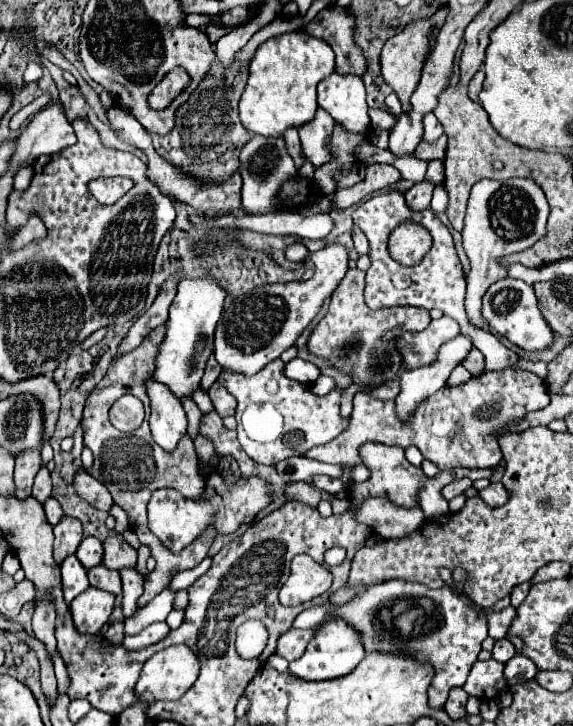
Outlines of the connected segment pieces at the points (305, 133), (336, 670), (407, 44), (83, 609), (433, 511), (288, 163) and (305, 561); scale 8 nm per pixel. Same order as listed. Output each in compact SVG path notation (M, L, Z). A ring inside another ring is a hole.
M318 108L316 116L310 124L300 126L300 130L298 130L300 142L302 142L302 152L312 162L314 168L320 168L322 164L328 164L332 160L332 152L330 152L332 130L334 130L334 122L328 116L328 112L324 112L322 108Z
M340 620L338 622L328 622L312 638L306 654L302 658L290 662L290 672L294 676L309 681L332 680L332 678L340 678L340 676L346 676L348 672L352 672L364 656L366 656L366 652L362 648L360 634L354 628L350 628L348 624L344 624Z
M442 6L442 8L438 8L438 12L432 18L418 20L418 22L406 26L402 32L394 34L382 48L382 76L384 76L386 84L390 84L394 88L394 92L398 94L404 112L410 110L410 96L416 90L416 84L420 80L420 72L422 72L424 58L428 52L428 38L438 34L446 16L448 16L448 6Z
M92 586L84 594L76 596L76 600L70 602L74 628L80 634L98 634L112 614L114 598L116 596L112 596L110 592Z
M456 468L456 470L444 470L444 472L438 472L434 478L430 478L426 482L426 486L420 490L420 508L424 510L426 518L438 518L442 514L448 514L448 502L442 498L440 490L454 482L454 480L460 480L464 477L471 479L472 481L490 478L492 476L492 470L464 470L464 468Z
M254 136L242 148L238 170L242 172L242 180L244 180L242 206L246 212L252 212L252 214L266 214L266 212L278 210L280 184L298 174L294 168L294 160L286 152L284 138L264 138L264 136Z
M300 554L292 560L292 570L288 582L280 590L280 602L284 606L298 606L310 602L312 598L324 594L332 584L332 572L312 560L306 554Z

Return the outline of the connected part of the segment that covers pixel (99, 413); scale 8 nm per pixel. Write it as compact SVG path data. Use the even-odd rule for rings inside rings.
M158 326L156 330L152 330L138 348L134 348L132 352L120 356L116 362L110 364L106 376L100 380L100 384L90 392L88 400L86 400L86 406L84 406L84 418L82 418L82 430L84 430L84 444L92 450L94 454L94 464L92 468L86 468L86 472L90 476L94 476L96 480L100 480L102 484L106 484L108 492L112 494L112 500L116 506L120 506L126 514L128 514L128 522L130 522L130 528L136 532L140 544L148 546L150 548L150 554L152 558L156 560L156 570L150 572L144 580L144 594L140 596L138 600L138 606L146 606L160 590L164 590L168 586L168 580L178 572L178 570L184 570L184 568L196 568L204 558L206 558L206 552L210 548L210 544L214 542L214 528L210 526L192 546L188 546L186 550L174 554L170 552L150 530L148 530L148 520L146 520L146 504L152 496L152 492L156 488L162 488L162 486L170 486L178 492L182 492L186 498L198 498L202 496L202 490L204 490L204 478L198 474L198 456L194 452L194 444L192 440L188 438L188 434L180 440L176 452L164 452L154 440L152 440L152 434L150 434L150 428L148 428L148 410L150 410L150 400L148 400L148 392L146 392L146 382L148 382L148 376L152 374L152 364L154 364L154 358L158 354L158 346L160 342L164 340L164 330L166 326ZM124 394L132 394L136 398L142 400L144 408L146 408L146 418L142 422L142 426L134 432L120 432L116 430L110 420L108 420L108 410L110 406L114 404L114 400L118 400L120 396Z

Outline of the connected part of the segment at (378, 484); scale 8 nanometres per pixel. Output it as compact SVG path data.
M364 444L360 448L360 456L364 460L364 466L370 470L370 480L362 482L362 484L356 484L352 482L350 486L350 498L354 504L360 504L364 502L366 498L372 498L372 496L384 496L400 506L418 506L416 502L416 496L418 496L418 490L424 486L424 482L428 480L424 476L424 472L418 468L418 466L412 466L406 458L404 458L404 450L402 448L396 448L396 446L384 446L384 444Z

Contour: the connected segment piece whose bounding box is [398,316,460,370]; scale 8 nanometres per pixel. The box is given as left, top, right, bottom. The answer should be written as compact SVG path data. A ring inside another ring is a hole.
M442 316L438 320L432 320L424 332L416 332L416 334L406 332L398 340L398 348L404 358L404 370L432 364L438 348L446 340L454 338L458 332L460 332L460 326L450 316Z

